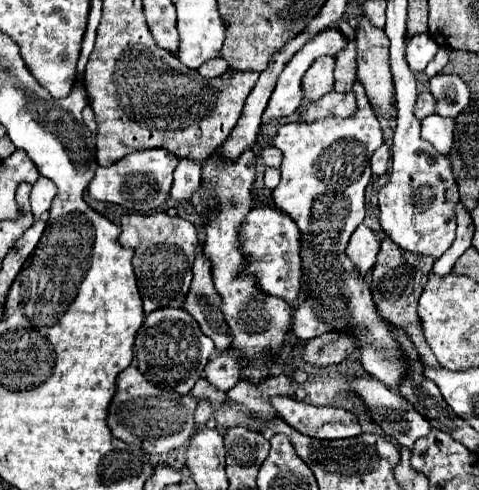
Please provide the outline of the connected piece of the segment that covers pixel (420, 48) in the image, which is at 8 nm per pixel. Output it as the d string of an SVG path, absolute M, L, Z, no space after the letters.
M429 34L407 36L407 64L411 70L425 70L425 66L433 60L439 44Z

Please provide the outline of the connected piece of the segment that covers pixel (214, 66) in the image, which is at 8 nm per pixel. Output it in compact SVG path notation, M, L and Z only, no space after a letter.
M215 58L215 60L207 62L207 64L203 64L203 66L199 68L199 74L203 74L203 76L219 76L219 74L223 74L225 70L229 70L229 66L227 66L221 58Z

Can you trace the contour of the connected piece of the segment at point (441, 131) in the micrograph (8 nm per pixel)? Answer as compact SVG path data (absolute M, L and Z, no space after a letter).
M431 114L421 122L421 138L431 142L435 150L443 156L449 156L449 150L453 146L453 134L455 134L455 120L443 118L439 114Z

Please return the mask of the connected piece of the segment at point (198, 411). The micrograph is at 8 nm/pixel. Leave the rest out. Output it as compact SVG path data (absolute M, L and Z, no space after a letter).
M199 400L195 408L195 426L205 426L213 416L213 404L209 400Z

